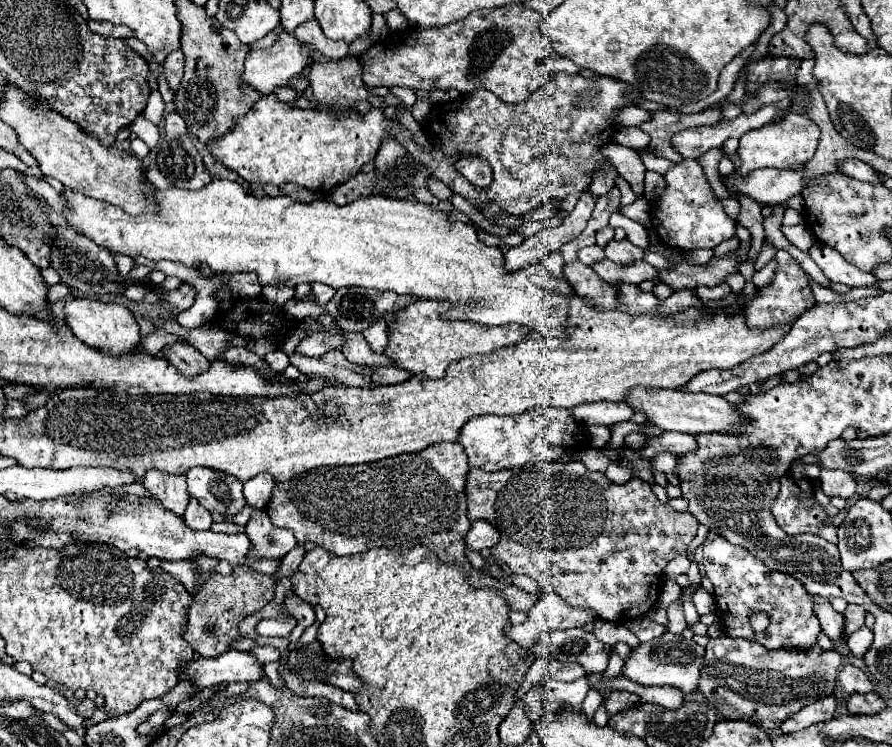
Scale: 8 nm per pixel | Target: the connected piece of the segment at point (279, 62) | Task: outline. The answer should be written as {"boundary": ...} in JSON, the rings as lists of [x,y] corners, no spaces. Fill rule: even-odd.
{"boundary":[[[280,33],[268,49],[250,51],[242,79],[256,91],[268,95],[278,87],[288,85],[294,75],[300,75],[312,63],[312,53],[290,33]]]}

